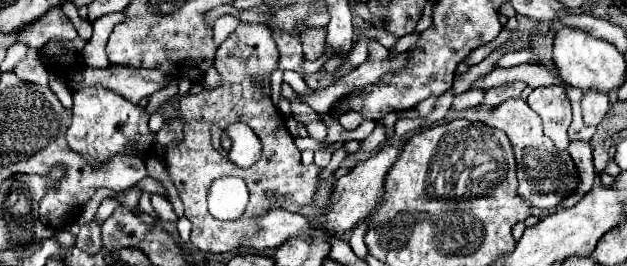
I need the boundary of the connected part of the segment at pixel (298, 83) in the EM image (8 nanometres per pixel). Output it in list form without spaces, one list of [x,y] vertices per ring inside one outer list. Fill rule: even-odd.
[[[284,71],[284,81],[286,83],[290,83],[290,87],[296,91],[296,93],[300,93],[300,95],[308,95],[308,93],[314,93],[306,83],[304,83],[304,79],[302,79],[302,75],[298,75],[298,73],[292,73],[292,71]]]

